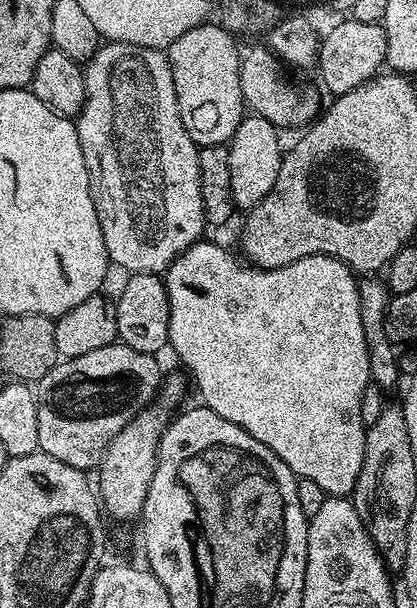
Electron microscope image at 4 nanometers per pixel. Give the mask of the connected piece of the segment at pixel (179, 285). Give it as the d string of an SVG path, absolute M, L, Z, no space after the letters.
M200 241L194 243L167 268L163 280L166 285L170 305L170 321L168 344L177 353L183 363L182 370L195 382L199 390L202 406L213 409L217 417L225 417L225 421L233 421L241 429L248 431L261 445L265 445L299 479L308 479L317 485L327 496L350 496L357 485L357 477L361 473L361 465L365 457L365 437L367 432L361 421L361 397L371 382L369 369L369 353L365 345L365 329L361 329L361 313L359 312L359 285L356 272L346 267L340 259L332 255L310 255L301 257L301 261L293 261L288 267L278 271L256 270L255 279L223 279L223 251L215 243Z

